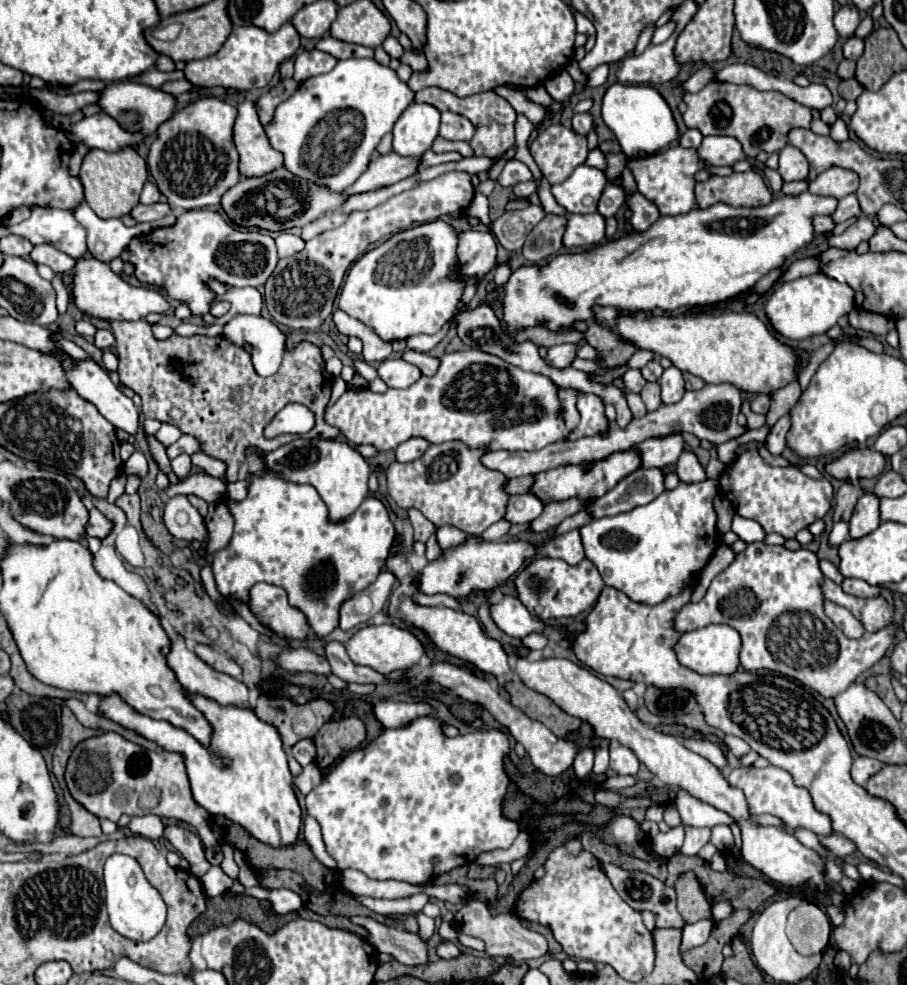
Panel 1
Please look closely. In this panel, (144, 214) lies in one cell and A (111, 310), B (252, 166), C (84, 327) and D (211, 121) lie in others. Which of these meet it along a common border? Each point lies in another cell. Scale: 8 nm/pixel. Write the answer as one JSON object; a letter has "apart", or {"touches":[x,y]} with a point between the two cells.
{"A":"apart","B":"apart","C":"apart","D":{"touches":[170,206]}}

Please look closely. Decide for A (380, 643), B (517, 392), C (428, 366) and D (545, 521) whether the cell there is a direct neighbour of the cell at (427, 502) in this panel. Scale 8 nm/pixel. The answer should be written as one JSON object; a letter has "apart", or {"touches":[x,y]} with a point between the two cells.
{"A":"apart","B":{"touches":[461,442]},"C":"apart","D":"apart"}

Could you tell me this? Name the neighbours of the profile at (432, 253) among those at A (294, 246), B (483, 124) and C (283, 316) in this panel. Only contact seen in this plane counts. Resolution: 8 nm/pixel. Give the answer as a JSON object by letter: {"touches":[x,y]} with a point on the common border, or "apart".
{"A":"apart","B":"apart","C":{"touches":[408,228]}}

